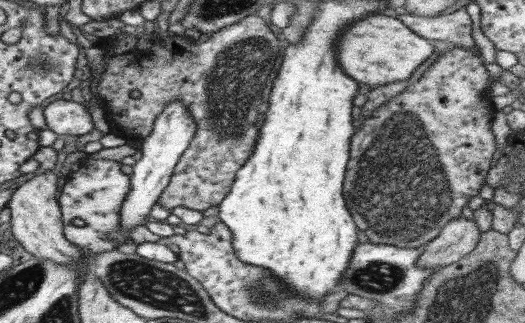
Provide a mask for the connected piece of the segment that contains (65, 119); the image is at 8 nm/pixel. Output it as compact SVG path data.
M58 99L43 110L47 129L58 135L84 135L94 129L94 121L86 106L72 100Z

